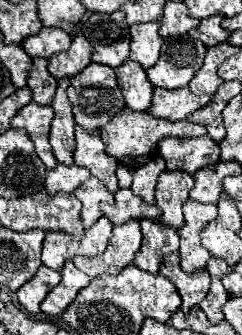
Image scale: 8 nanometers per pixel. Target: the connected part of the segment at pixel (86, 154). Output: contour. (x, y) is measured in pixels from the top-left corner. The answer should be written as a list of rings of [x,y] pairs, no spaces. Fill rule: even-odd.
[[[76,125],[76,151],[74,151],[74,161],[80,167],[86,167],[96,179],[100,179],[110,193],[116,193],[118,179],[116,179],[116,169],[118,163],[114,157],[108,157],[104,151],[104,143],[98,135],[90,135],[86,129]]]

